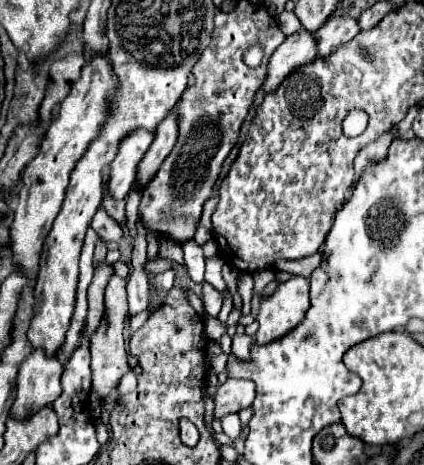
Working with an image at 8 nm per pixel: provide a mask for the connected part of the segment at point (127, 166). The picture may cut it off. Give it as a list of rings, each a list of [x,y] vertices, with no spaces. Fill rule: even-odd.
[[[134,129],[134,133],[128,133],[120,141],[120,149],[114,161],[110,163],[110,181],[108,181],[108,189],[114,195],[114,199],[126,199],[136,179],[136,165],[148,151],[152,139],[154,133],[146,129]]]

